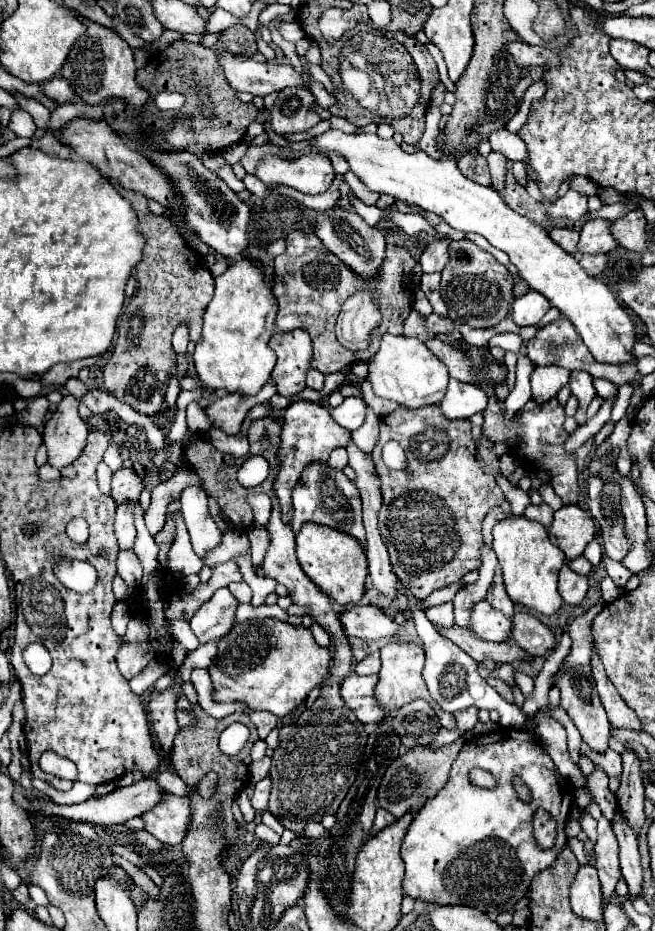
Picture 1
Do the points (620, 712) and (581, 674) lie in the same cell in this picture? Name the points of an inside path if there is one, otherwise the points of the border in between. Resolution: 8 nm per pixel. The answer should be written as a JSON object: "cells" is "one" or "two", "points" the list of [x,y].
{"cells":"two","points":[[590,664],[592,668],[593,678],[596,682],[597,694],[599,694],[600,696],[602,705],[606,710],[607,718],[610,722],[612,729]]}

